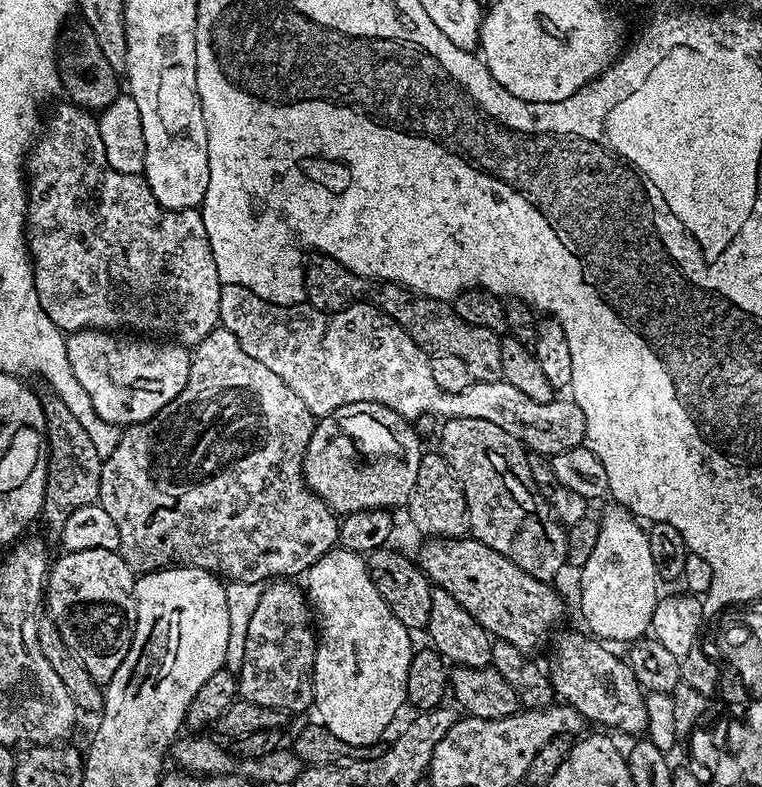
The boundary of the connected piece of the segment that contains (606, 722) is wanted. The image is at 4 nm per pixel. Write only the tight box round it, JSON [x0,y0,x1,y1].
[550,632,647,733]

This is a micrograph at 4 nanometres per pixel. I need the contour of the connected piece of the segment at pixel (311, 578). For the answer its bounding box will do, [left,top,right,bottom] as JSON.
[306,546,414,746]

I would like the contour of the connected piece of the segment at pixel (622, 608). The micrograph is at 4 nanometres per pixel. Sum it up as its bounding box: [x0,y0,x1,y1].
[578,506,658,642]

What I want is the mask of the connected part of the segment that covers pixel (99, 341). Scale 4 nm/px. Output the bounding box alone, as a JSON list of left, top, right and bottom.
[67,330,192,426]

